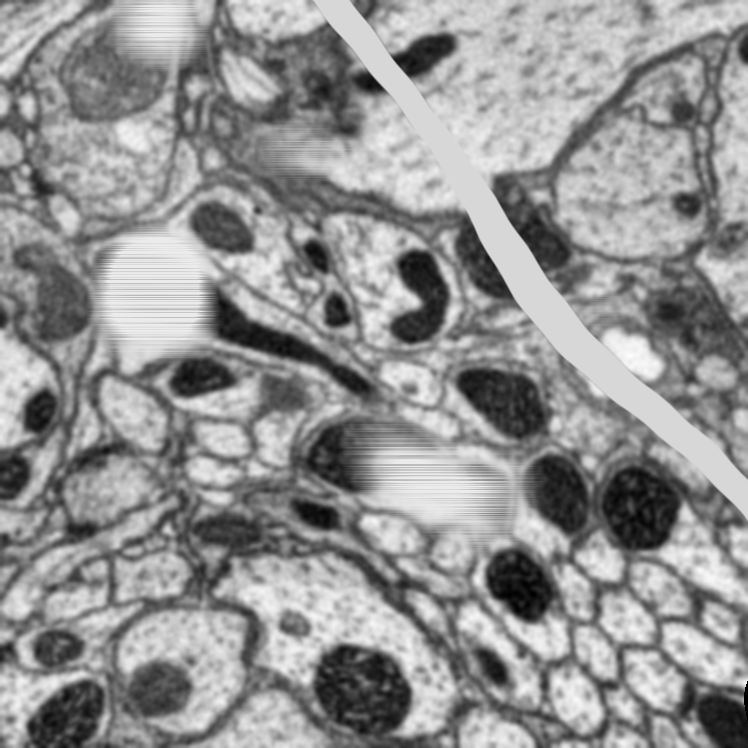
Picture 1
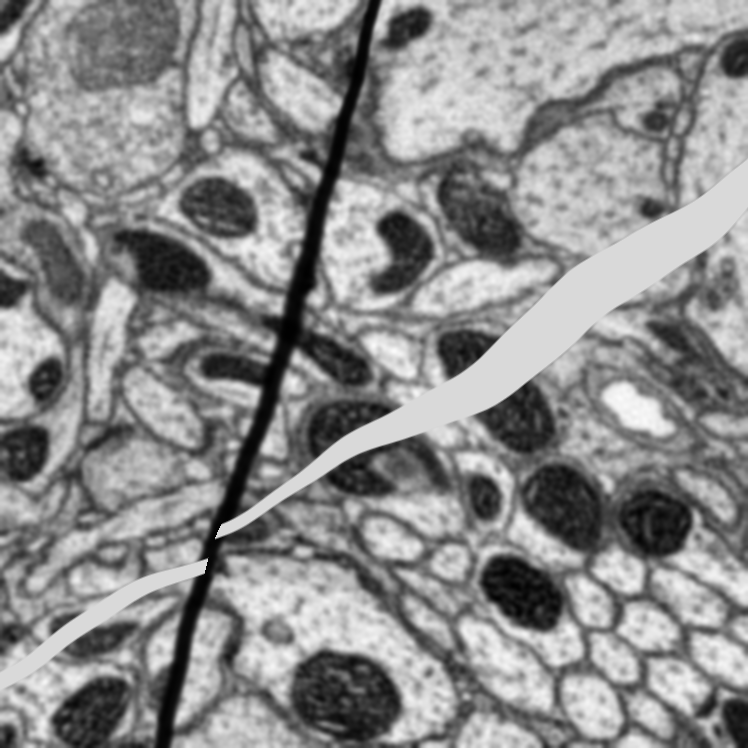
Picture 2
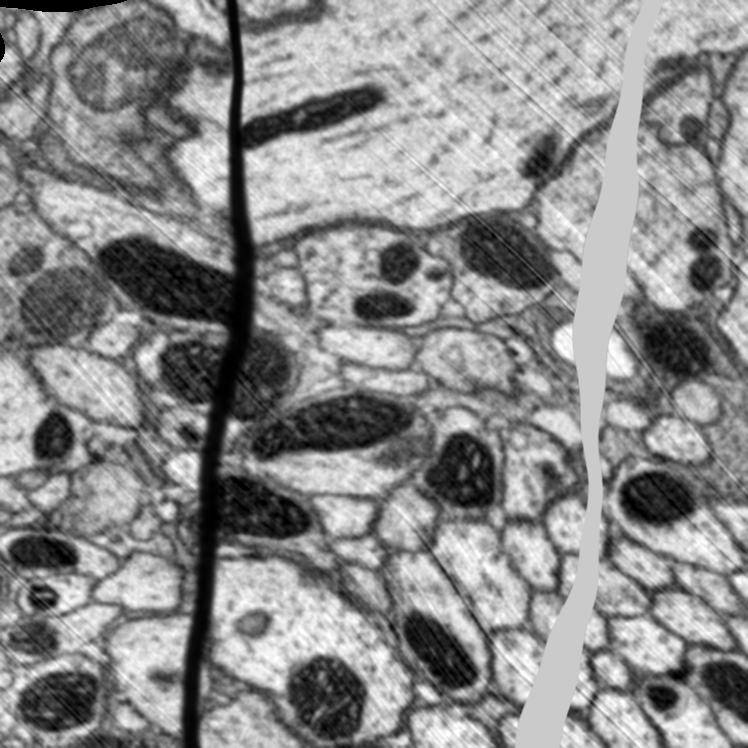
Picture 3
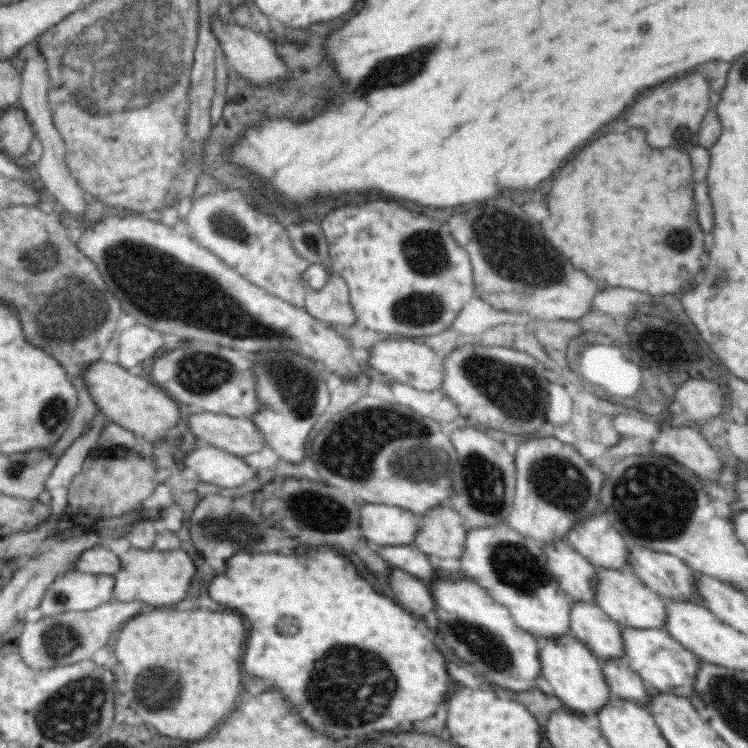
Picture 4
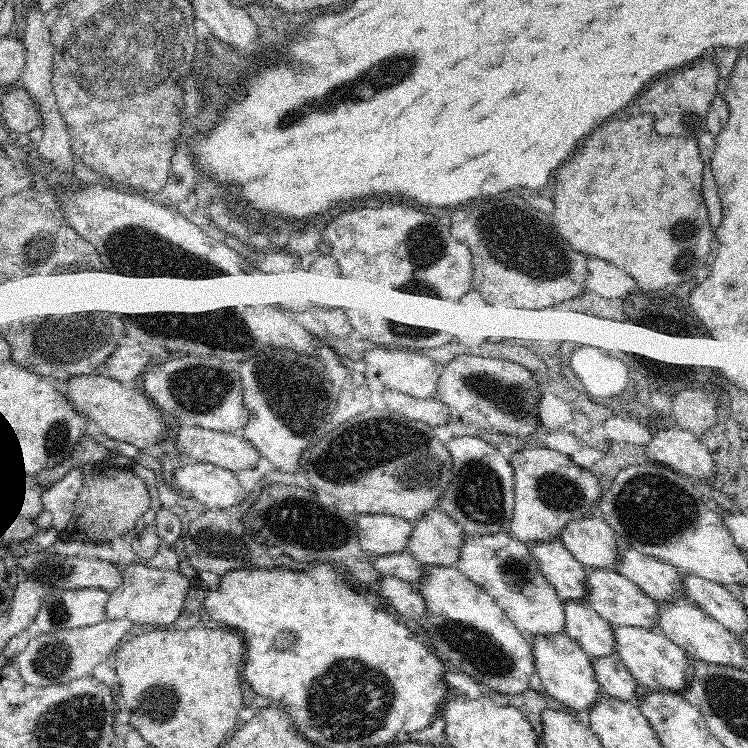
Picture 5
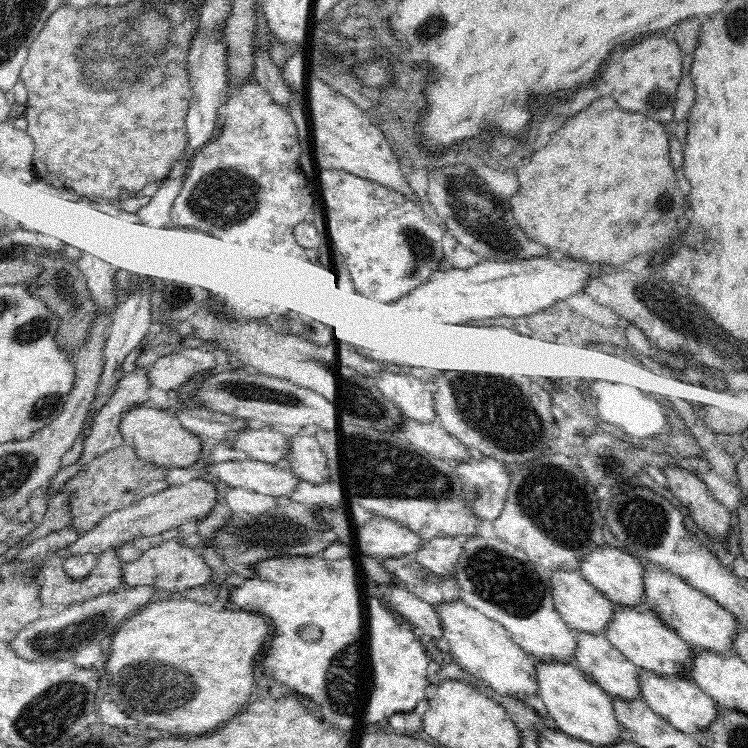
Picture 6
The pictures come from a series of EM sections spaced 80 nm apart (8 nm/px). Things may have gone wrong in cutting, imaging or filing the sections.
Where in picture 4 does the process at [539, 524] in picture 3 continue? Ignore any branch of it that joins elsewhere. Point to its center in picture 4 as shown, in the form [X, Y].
[579, 578]

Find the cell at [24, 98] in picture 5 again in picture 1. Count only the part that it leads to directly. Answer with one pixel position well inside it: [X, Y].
[7, 149]

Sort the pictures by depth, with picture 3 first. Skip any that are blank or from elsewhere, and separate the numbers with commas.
3, 5, 4, 1, 2, 6

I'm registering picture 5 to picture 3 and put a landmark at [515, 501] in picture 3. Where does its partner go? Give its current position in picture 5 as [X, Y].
[526, 517]

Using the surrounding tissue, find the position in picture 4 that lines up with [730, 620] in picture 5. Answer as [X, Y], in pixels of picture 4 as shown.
[730, 614]

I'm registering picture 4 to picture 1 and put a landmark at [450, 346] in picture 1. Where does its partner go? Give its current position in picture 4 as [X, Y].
[455, 328]

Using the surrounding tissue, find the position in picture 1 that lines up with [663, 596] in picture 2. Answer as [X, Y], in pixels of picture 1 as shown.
[646, 592]

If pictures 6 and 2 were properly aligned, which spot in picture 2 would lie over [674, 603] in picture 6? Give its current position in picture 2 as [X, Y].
[682, 597]

